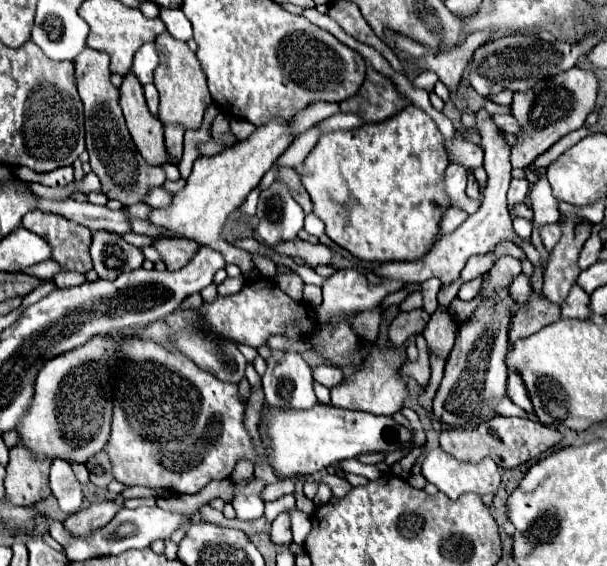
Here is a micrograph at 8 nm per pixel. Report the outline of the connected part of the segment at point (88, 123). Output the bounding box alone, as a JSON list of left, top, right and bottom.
[75,48,167,206]

